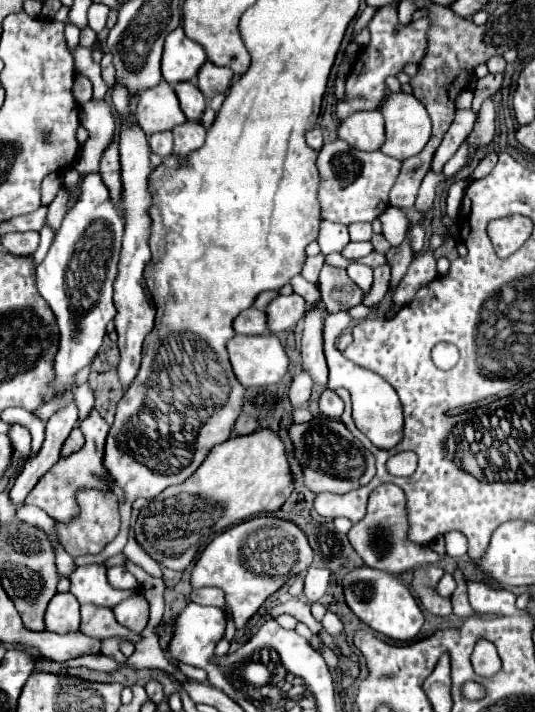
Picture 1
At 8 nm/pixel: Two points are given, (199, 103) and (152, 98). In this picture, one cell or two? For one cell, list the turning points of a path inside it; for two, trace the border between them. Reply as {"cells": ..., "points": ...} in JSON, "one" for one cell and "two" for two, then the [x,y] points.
{"cells":"two","points":[[172,86],[173,91],[176,91],[177,99],[179,100],[183,113],[187,116],[187,120]]}

